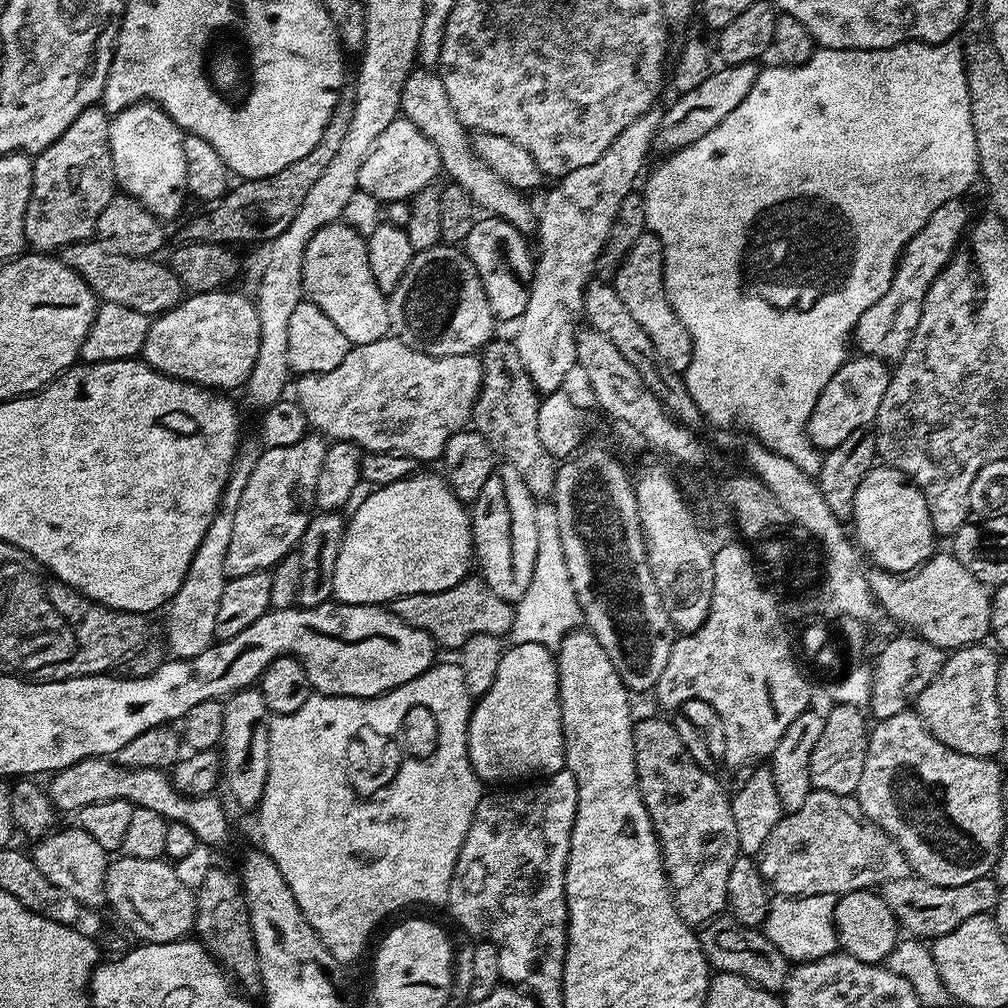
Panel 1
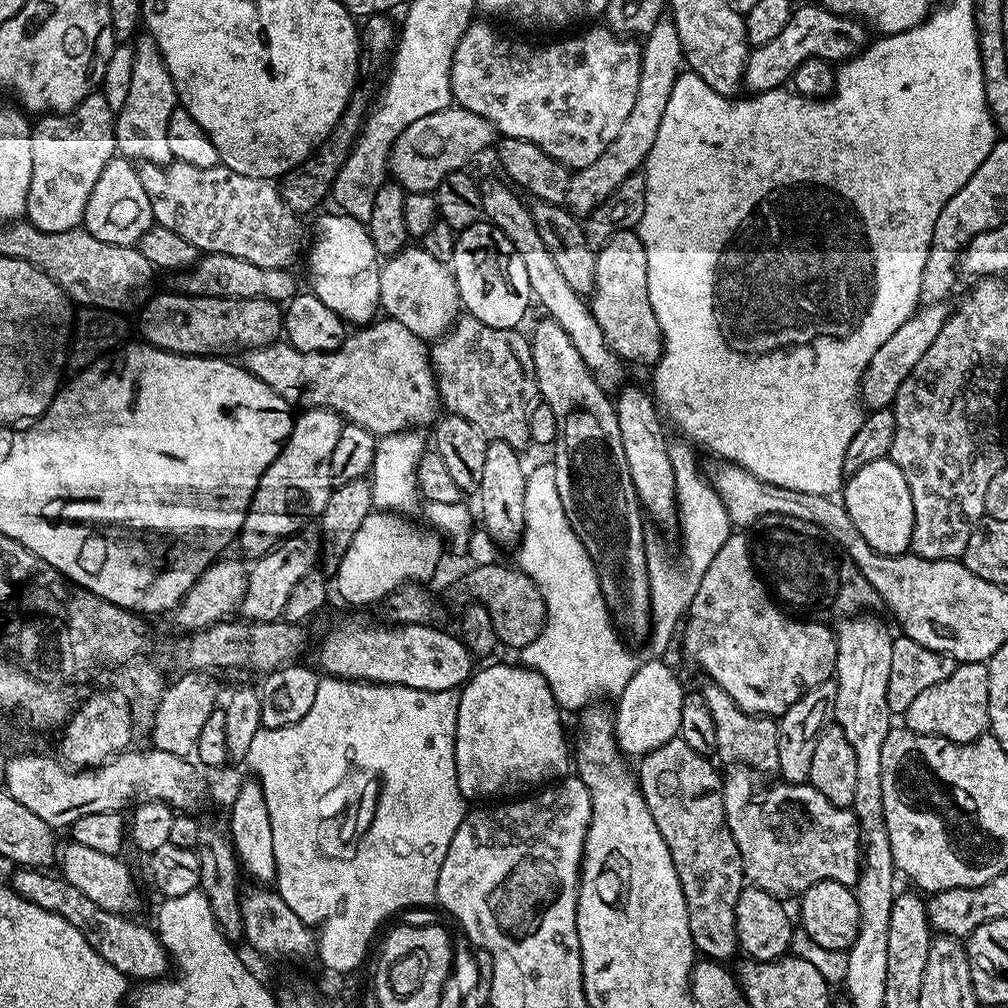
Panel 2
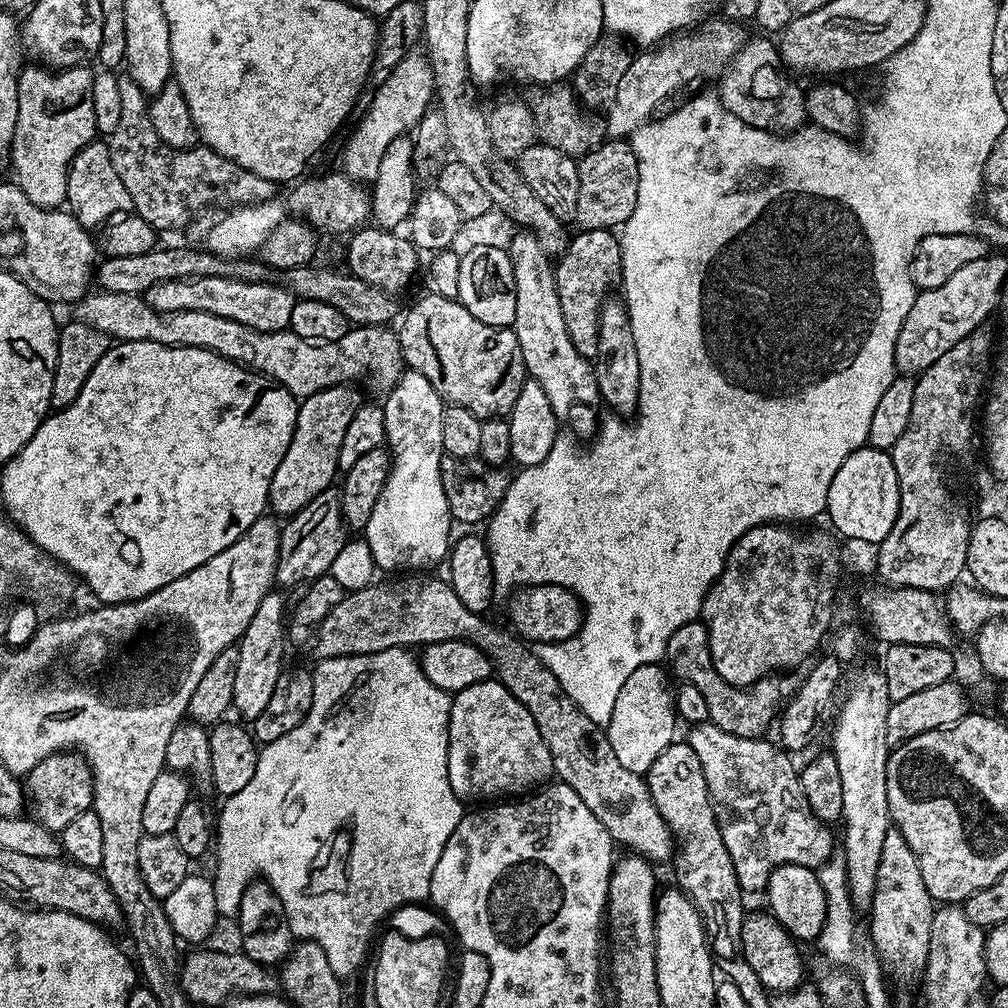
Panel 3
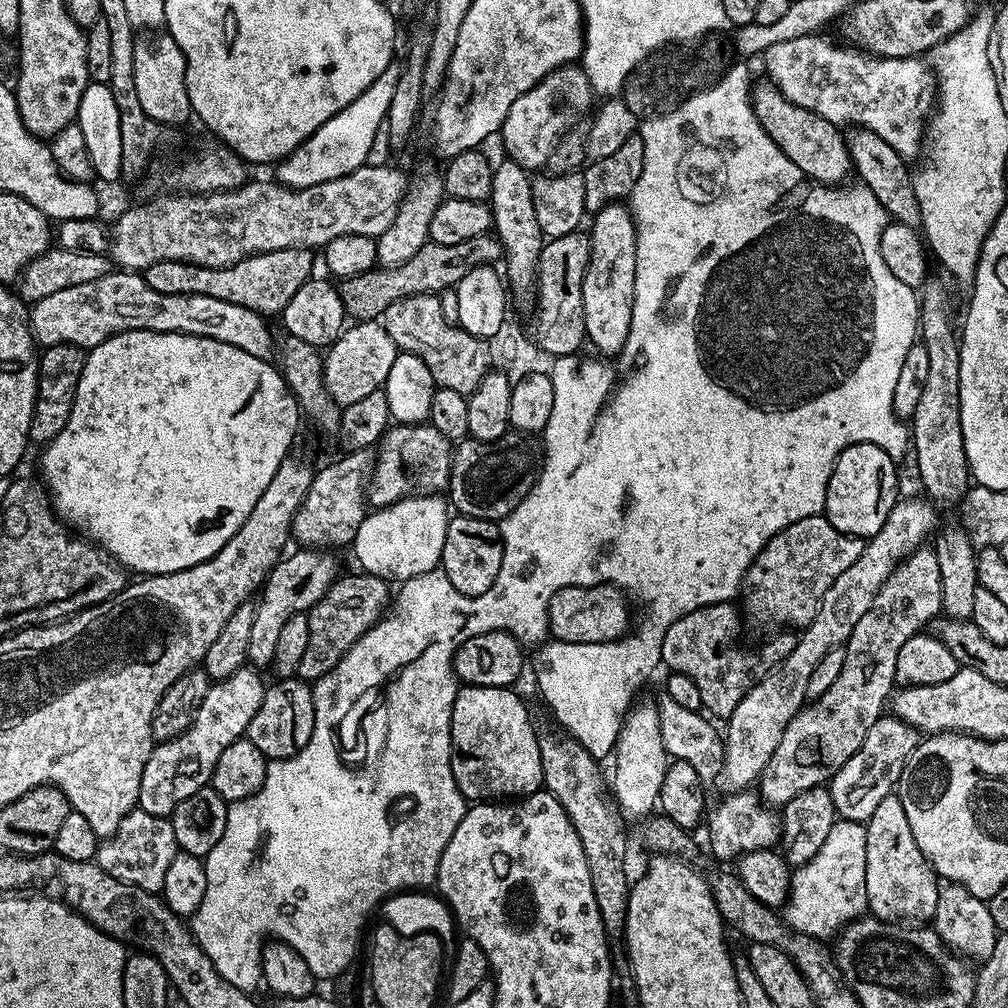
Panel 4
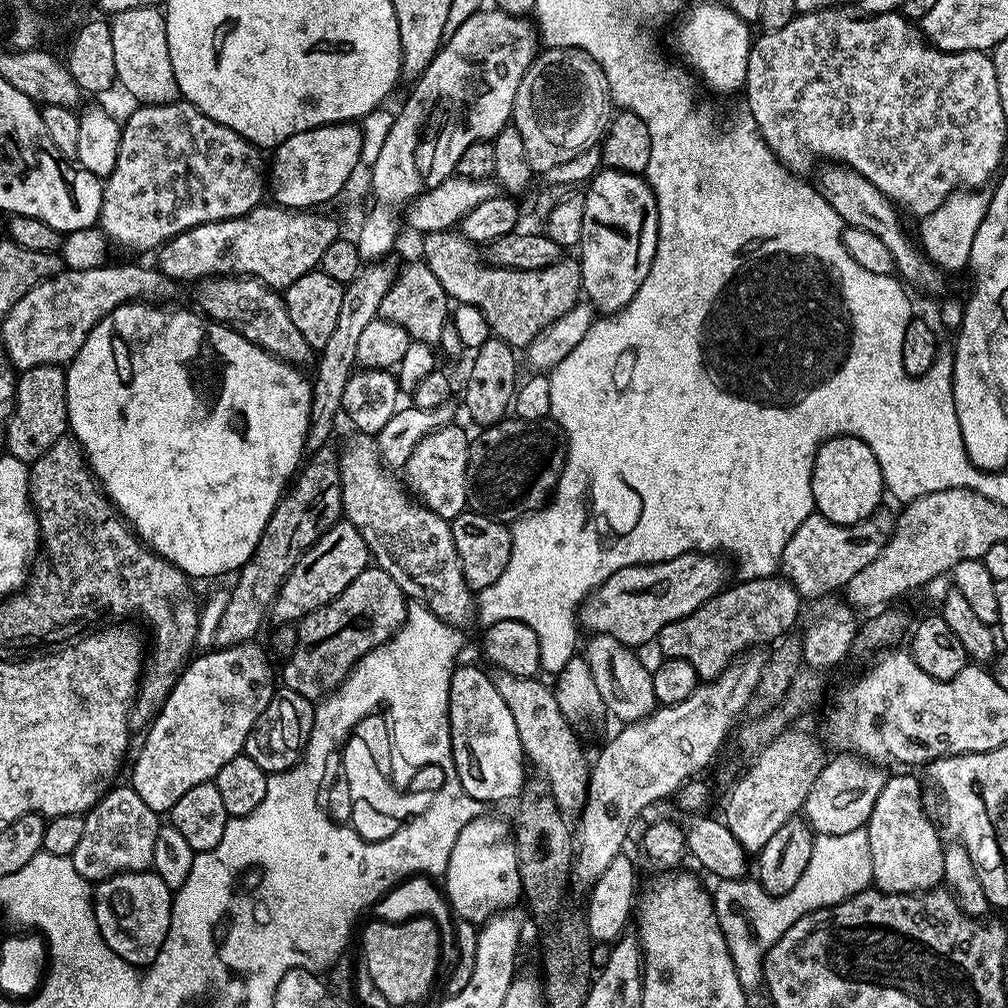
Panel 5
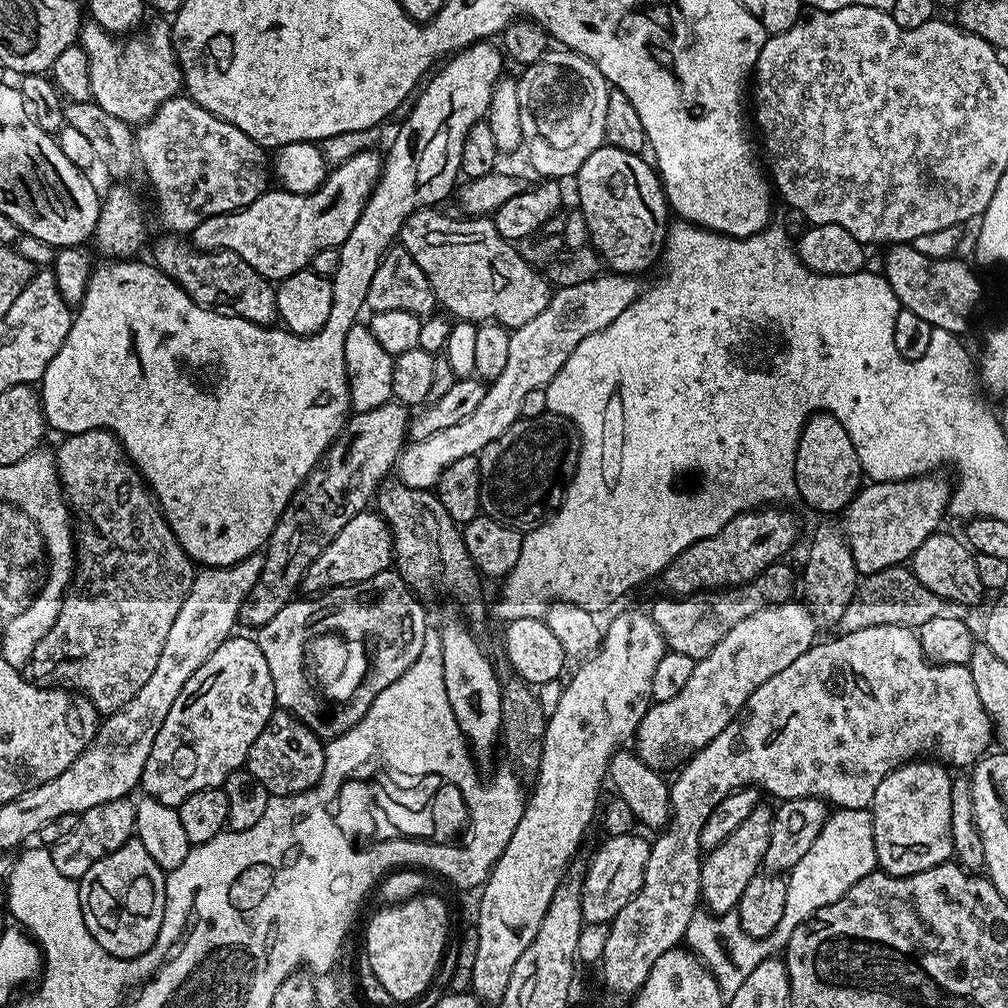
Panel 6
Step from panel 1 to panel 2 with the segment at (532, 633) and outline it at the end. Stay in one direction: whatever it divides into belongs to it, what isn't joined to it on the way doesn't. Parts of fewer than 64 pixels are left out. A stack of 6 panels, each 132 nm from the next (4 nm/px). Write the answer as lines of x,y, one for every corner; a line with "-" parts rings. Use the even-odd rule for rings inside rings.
555,463
540,464
527,473
526,506
524,507
524,527
518,541
520,547
519,567
527,572
529,578
538,585
542,598
546,602
548,616
544,620
544,628
525,648
519,649
518,660
525,668
532,668
550,686
557,704
561,709
583,709
591,705
599,696
619,697
631,676
635,674
638,658
623,644
608,604
600,592
600,579
596,577
596,564
592,555
585,550
584,544
574,534
570,522
566,518
566,510
562,510
562,502
556,493
554,482

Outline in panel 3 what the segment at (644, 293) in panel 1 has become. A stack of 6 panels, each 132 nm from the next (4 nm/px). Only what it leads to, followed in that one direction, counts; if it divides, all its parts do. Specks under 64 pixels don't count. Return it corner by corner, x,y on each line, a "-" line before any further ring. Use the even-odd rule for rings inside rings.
607,228
577,233
569,239
567,250
554,264
558,302
562,306
562,318
566,318
570,342
574,342
578,354
592,358
598,350
598,322
601,307
609,295
608,283
621,275
620,242
617,233

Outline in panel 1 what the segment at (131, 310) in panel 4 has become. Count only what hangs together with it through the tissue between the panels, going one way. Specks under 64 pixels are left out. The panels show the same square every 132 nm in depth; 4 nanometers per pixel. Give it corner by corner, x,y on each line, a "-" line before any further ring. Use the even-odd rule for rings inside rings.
385,338
380,341
371,342
370,345
358,345
349,347
346,358
334,370
324,372
320,376
300,376
297,379
295,403
300,405
304,416
307,417
309,425
317,433
331,438
333,441
346,440
349,444
357,444
364,452
397,452
403,456
411,456
417,462
423,460
439,461
444,455
446,442
455,432
463,432
469,427
476,409
476,400
480,397
480,387
484,385
484,366
481,357
476,354
467,356
428,356
424,352
414,350
406,346
399,338

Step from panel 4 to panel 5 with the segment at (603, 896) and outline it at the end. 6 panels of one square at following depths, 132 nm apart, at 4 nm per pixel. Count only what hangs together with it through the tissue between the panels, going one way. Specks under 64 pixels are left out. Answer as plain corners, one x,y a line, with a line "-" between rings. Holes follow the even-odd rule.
497,671
494,676
498,694
510,706
514,724
518,726
518,738
524,747
529,765
537,764
544,775
547,791
564,814
580,814
588,803
588,779
590,777
590,756
584,753
580,740
576,737
573,721
562,714
558,698
551,687
548,688
536,676
515,676
509,672

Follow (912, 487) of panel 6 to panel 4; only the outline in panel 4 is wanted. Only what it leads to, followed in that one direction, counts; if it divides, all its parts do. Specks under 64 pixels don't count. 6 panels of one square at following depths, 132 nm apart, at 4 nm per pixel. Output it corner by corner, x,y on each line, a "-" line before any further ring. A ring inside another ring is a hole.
823,514
802,518
786,526
786,530
774,534
774,538
766,542
764,549
754,558
750,570
746,570
742,585
742,601
744,600
742,612
747,623
749,620
750,623
757,624
760,628
768,628
767,630
803,630
807,628
814,614
818,614
818,606
826,590
834,586
834,578
838,578
842,570
858,562
858,554
862,554
864,545
863,539
840,532

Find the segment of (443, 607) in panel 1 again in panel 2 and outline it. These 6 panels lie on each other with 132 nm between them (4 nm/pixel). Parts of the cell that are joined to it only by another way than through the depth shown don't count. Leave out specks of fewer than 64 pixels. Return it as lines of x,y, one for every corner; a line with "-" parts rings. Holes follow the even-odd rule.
501,562
476,565
476,568
466,574
462,588
473,596
471,599
475,603
480,604
490,614
490,622
494,622
496,639
503,647
505,644
513,650
525,648
543,630
548,611
540,593
541,588
519,567
507,568

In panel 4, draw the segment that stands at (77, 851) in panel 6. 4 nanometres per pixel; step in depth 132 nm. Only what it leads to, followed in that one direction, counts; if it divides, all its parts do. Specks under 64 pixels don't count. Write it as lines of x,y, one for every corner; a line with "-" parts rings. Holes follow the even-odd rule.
139,806
122,818
114,835
105,837
96,849
95,863
104,873
118,878
124,884
136,885
142,890
158,894
163,891
170,863
179,852
171,819
147,814

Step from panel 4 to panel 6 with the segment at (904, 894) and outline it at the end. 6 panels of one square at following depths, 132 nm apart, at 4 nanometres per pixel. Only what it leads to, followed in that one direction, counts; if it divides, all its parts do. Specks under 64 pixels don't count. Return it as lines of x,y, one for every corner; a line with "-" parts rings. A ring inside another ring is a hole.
920,758
915,762
896,768
874,790
870,805
872,825
874,826
874,850
877,865
891,876
913,876
930,870
939,864
947,864
953,859
952,831
950,830
950,806
952,805
953,777
943,763
931,764
931,759

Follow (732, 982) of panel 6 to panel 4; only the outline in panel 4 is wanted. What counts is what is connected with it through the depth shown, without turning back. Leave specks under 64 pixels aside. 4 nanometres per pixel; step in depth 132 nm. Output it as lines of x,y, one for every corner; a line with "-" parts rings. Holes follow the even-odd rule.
837,819
822,850
791,873
788,899
782,919
793,932
829,938
843,930
851,920
868,912
866,898
866,827
853,820

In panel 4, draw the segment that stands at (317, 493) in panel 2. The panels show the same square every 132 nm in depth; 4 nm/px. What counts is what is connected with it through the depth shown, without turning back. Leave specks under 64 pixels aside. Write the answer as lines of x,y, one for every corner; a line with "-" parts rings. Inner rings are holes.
379,319
361,320
345,327
324,356
324,381
326,390
330,390
330,398
334,398
336,404
343,406
359,402
366,398
366,394
381,391
397,353
394,338
386,334

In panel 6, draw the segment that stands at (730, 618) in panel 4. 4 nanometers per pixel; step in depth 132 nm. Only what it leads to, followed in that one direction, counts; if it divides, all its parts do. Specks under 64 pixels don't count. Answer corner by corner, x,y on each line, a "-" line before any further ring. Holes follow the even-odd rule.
788,562
771,564
762,574
758,574
749,584
737,584
735,588
722,588
719,590
705,590
696,592
692,596
679,598
664,598
656,600
650,607
650,615
658,630
664,635
665,645
678,654
686,654
686,658
698,661
706,658
718,642
742,618
750,618
750,614
758,614
772,604
787,604
793,599
794,591
798,588
798,572
788,565

